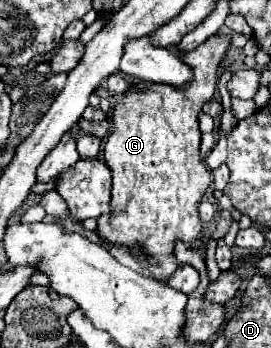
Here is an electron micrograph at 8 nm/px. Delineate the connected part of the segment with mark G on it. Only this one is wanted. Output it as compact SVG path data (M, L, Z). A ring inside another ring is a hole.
M211 36L193 52L181 56L181 60L187 62L195 72L193 82L187 88L139 82L145 88L143 94L127 92L123 98L115 102L115 112L113 112L115 130L109 134L103 146L105 162L113 172L113 190L111 190L111 212L103 214L97 220L97 234L107 244L137 250L139 254L135 258L143 268L143 272L149 274L153 280L161 280L165 284L169 276L179 268L175 260L177 240L181 240L187 248L193 248L197 246L197 240L201 240L203 236L197 206L211 182L211 172L205 168L199 152L201 146L199 112L205 102L213 100L213 94L217 90L217 68L229 46L231 46L229 36Z

